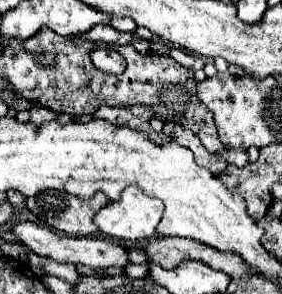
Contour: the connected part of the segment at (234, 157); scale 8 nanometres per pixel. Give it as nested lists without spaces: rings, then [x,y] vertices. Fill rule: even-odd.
[[[223,149],[219,153],[215,153],[219,159],[225,159],[227,163],[233,163],[235,167],[245,167],[247,165],[247,155],[245,151],[229,151],[229,149]]]

